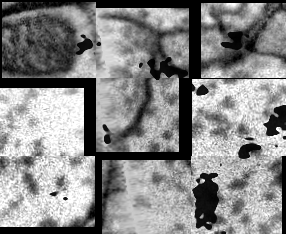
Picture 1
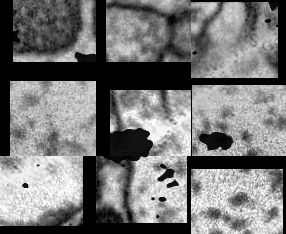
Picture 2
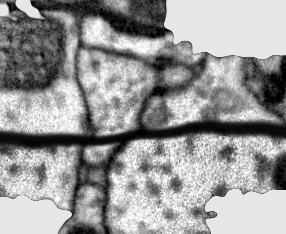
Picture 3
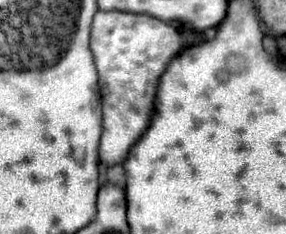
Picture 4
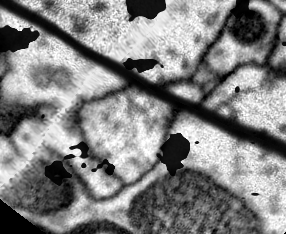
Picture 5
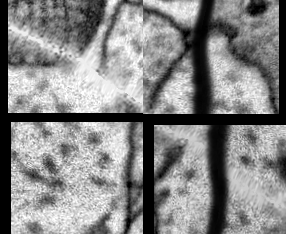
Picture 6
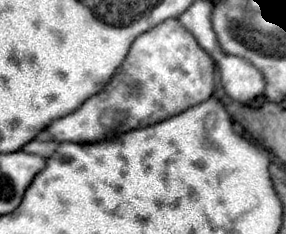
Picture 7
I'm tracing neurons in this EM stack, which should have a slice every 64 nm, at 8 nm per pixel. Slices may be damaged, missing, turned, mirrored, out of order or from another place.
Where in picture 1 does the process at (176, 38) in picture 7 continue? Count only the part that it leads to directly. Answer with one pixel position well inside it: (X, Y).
(124, 48)

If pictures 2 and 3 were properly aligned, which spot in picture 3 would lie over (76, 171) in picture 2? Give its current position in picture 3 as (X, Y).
(67, 183)

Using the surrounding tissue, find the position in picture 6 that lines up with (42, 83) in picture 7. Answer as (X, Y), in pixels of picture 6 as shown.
(85, 157)

